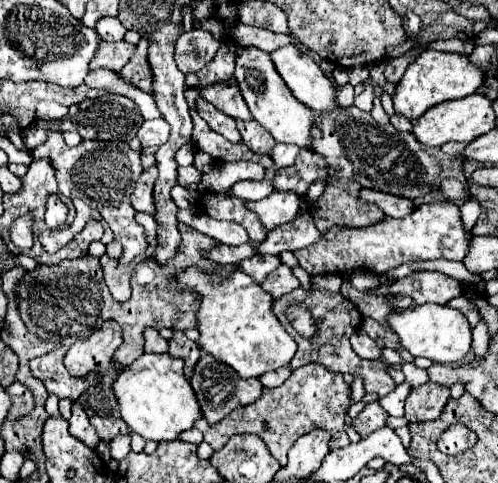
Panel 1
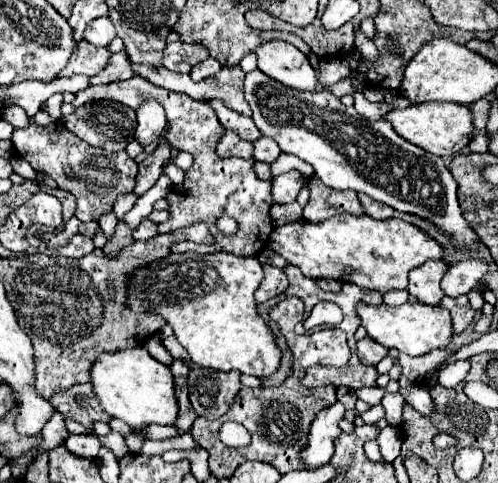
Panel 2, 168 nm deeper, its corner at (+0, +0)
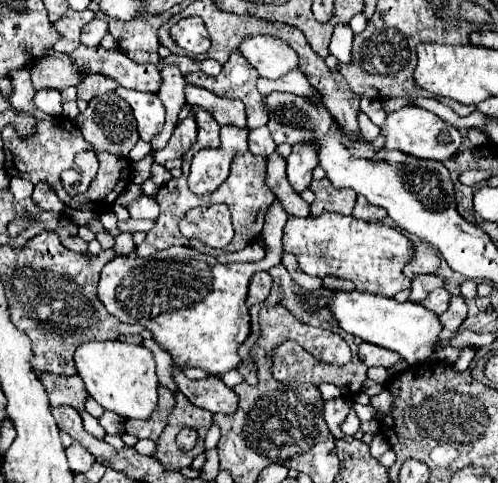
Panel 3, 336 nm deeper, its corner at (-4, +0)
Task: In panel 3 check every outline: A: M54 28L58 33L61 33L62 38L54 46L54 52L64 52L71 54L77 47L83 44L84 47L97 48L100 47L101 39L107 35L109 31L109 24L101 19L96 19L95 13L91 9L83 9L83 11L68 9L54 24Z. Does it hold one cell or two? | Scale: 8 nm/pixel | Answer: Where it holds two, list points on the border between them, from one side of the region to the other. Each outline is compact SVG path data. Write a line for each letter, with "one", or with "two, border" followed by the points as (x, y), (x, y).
A: two, border (95, 19), (89, 20), (80, 30), (79, 39), (82, 43)

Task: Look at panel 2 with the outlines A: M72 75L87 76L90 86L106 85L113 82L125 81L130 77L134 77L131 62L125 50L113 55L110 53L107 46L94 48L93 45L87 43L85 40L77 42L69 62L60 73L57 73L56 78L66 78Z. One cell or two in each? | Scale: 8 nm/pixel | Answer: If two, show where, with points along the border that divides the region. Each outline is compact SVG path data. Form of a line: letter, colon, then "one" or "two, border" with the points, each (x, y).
A: two, border (111, 53), (104, 67), (89, 78)

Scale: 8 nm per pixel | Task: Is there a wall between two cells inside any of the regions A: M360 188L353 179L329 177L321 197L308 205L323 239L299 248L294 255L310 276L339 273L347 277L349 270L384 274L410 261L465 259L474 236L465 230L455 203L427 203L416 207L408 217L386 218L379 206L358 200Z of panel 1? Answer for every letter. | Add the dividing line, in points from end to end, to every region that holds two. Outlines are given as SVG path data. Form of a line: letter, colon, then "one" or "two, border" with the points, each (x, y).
A: two, border (385, 218), (370, 226), (361, 228), (351, 229), (336, 226), (323, 234)

